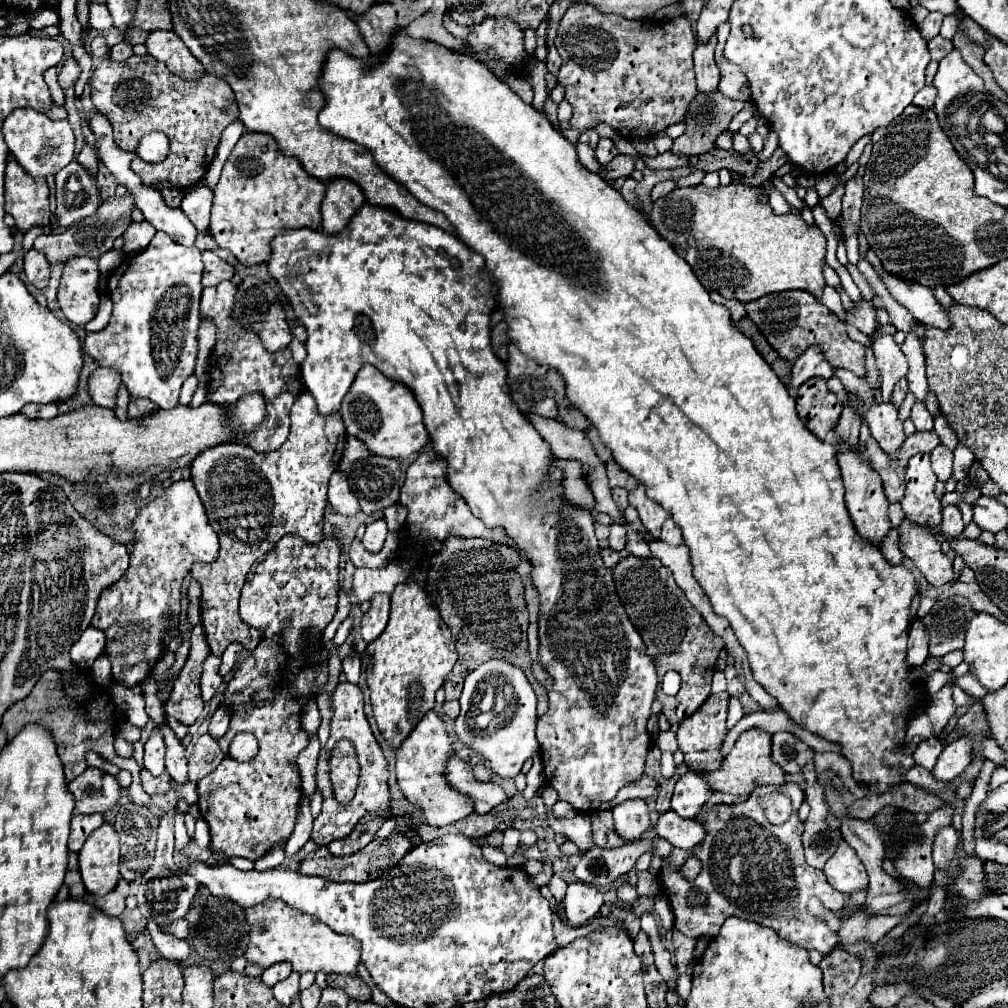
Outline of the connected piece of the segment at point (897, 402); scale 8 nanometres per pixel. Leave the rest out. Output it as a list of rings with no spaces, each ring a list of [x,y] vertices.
[[[901,378],[901,380],[895,384],[893,394],[891,394],[891,402],[893,402],[895,408],[901,406],[901,402],[905,400],[905,394],[907,394],[907,392],[909,392],[909,388],[907,388],[907,378]]]

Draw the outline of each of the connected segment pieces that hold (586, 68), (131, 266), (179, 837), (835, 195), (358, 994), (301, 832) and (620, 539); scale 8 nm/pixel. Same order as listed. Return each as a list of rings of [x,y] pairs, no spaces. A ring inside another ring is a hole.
[[[571,4],[561,18],[555,48],[563,58],[559,68],[559,84],[565,86],[565,100],[573,106],[571,128],[591,130],[599,122],[607,122],[613,130],[625,138],[653,138],[669,124],[681,122],[683,114],[697,94],[695,70],[693,70],[693,50],[695,36],[685,18],[675,18],[669,22],[655,20],[627,20],[617,14],[603,14],[587,4]]]
[[[157,232],[149,242],[147,250],[131,256],[113,272],[113,286],[109,294],[113,300],[113,314],[109,324],[99,332],[87,332],[83,352],[91,356],[99,366],[113,368],[121,374],[123,384],[131,396],[153,400],[159,408],[171,408],[179,402],[181,384],[193,374],[195,352],[197,352],[197,326],[199,326],[199,300],[201,300],[201,274],[203,262],[201,252],[191,246],[185,248],[163,232]]]
[[[175,814],[175,846],[177,850],[183,850],[187,844],[191,842],[189,834],[185,832],[185,822],[183,822],[183,814]]]
[[[839,184],[829,196],[825,196],[825,198],[821,198],[819,200],[819,206],[823,206],[825,208],[825,212],[827,212],[827,216],[831,218],[831,220],[837,220],[839,218],[839,212],[841,212],[841,196],[843,196],[843,184]]]
[[[327,974],[327,984],[345,990],[351,1000],[371,1000],[371,988],[357,974]]]
[[[303,796],[301,802],[299,802],[299,810],[297,810],[297,820],[295,820],[295,828],[287,840],[287,846],[285,846],[285,852],[287,852],[287,858],[291,858],[311,836],[311,826],[313,826],[313,816],[311,816],[311,810],[309,810],[309,798]]]
[[[611,524],[609,526],[609,546],[617,552],[625,548],[625,528],[621,524]]]

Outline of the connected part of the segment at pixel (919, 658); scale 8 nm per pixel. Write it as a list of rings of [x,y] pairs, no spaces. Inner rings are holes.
[[[915,620],[909,628],[909,642],[907,642],[907,664],[917,666],[923,664],[927,658],[927,634],[923,626],[919,626],[919,620]]]

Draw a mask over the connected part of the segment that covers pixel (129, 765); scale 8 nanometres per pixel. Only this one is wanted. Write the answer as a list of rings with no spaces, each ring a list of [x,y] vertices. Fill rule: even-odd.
[[[47,670],[43,674],[43,678],[39,678],[39,682],[33,686],[31,694],[27,698],[15,702],[13,706],[9,706],[9,710],[3,714],[3,728],[7,730],[9,738],[13,738],[27,722],[39,722],[53,734],[55,744],[57,744],[57,752],[59,752],[63,768],[65,768],[65,778],[69,782],[71,782],[71,778],[75,778],[77,774],[81,774],[87,768],[85,752],[95,750],[105,760],[109,760],[121,768],[127,768],[133,774],[133,784],[129,786],[129,798],[135,804],[151,806],[147,802],[149,794],[141,788],[141,780],[139,780],[141,768],[139,768],[137,760],[135,758],[121,758],[113,750],[115,704],[103,692],[103,688],[93,682],[93,678],[87,670],[83,670],[83,682],[77,688],[73,688],[73,684],[71,684],[71,672]]]

